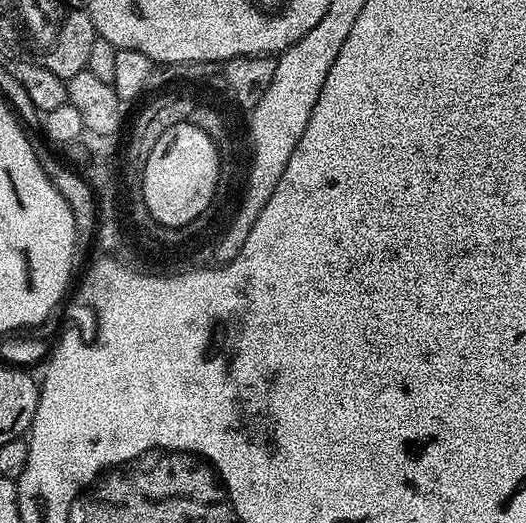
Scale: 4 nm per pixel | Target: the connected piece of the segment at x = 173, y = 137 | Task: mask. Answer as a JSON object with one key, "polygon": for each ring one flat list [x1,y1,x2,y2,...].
{"polygon":[[191,120,169,126,155,143,139,174,138,188,144,196,149,218,166,229,182,230,191,225,211,207,219,171,220,152,206,131,194,127]]}

